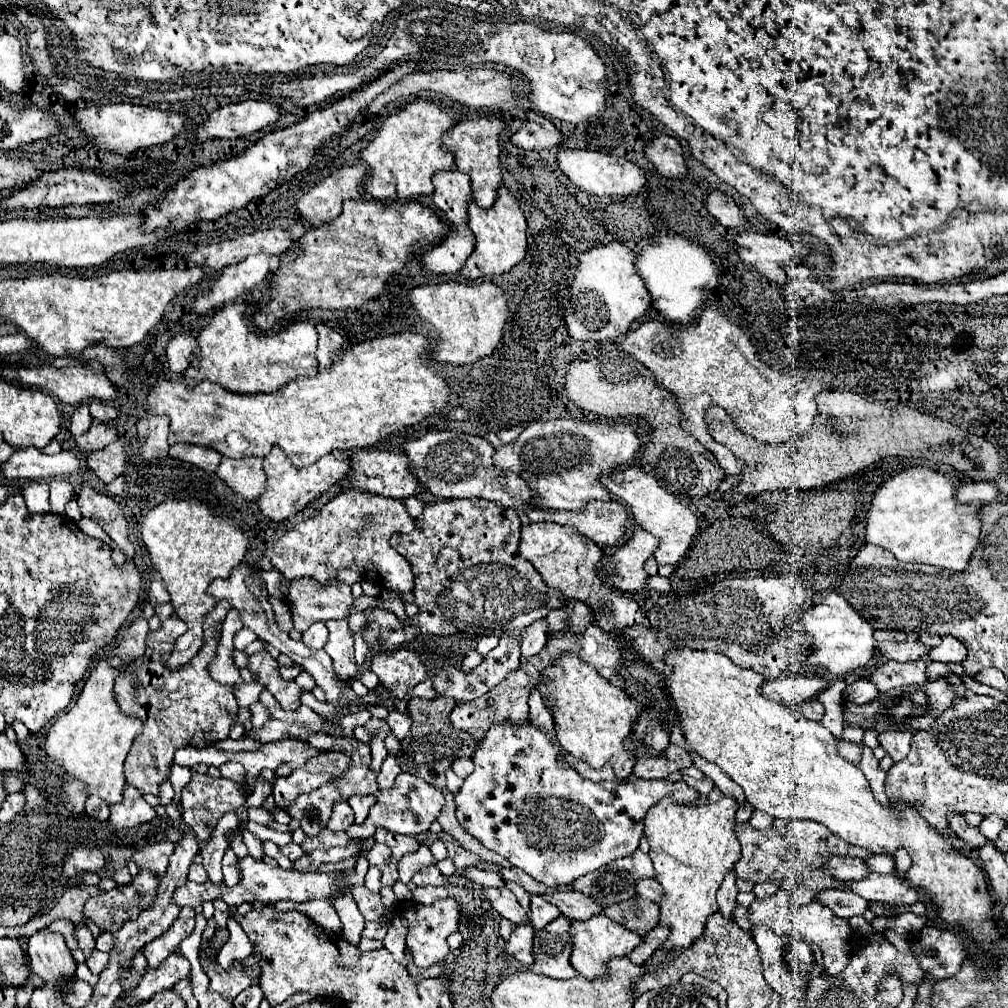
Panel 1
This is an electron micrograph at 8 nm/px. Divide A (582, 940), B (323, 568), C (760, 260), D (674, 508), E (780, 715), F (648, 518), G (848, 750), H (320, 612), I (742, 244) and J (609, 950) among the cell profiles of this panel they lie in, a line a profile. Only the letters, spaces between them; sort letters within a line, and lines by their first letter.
A J
B
C I
D F
E
G
H

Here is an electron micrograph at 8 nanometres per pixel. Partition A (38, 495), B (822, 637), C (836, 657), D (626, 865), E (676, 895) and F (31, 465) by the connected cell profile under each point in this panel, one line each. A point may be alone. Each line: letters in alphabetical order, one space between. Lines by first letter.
A
B C
D
E
F

